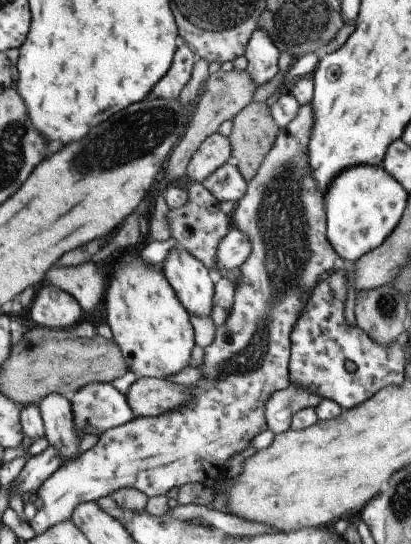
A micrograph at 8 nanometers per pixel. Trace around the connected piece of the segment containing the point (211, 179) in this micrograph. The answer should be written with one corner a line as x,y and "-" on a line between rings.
229,161
222,164
210,176
206,176
206,180
201,184
218,200
218,203
230,201
235,205
246,192
247,183
244,182
233,162

